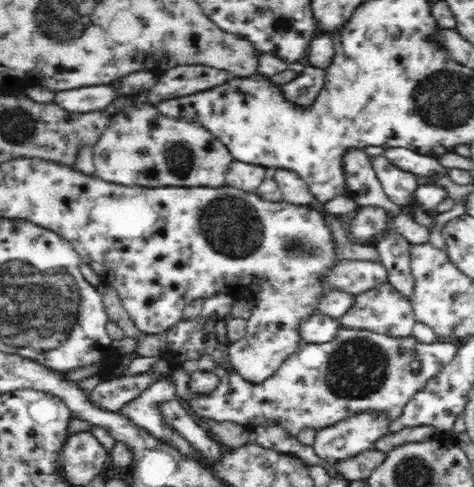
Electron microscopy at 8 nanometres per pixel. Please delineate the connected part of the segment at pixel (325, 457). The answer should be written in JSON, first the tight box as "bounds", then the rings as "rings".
{"bounds":[310,414,387,466],"rings":[[[358,414],[319,430],[314,435],[314,442],[310,447],[316,458],[326,466],[338,465],[338,462],[344,462],[361,452],[374,449],[376,440],[383,436],[383,430],[387,424],[385,420],[375,420],[375,416]]]}

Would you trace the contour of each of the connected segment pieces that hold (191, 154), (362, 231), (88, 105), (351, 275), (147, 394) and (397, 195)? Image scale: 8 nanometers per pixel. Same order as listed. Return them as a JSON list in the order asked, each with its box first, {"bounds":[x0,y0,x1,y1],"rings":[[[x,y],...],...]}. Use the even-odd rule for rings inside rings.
[{"bounds":[91,104,234,188],"rings":[[[143,104],[143,108],[136,109],[128,114],[120,112],[112,116],[110,126],[108,126],[106,132],[100,136],[100,142],[94,145],[91,153],[92,161],[96,167],[95,176],[101,178],[101,180],[113,183],[114,185],[134,186],[134,184],[138,184],[138,186],[150,186],[150,188],[154,188],[154,186],[222,186],[222,184],[225,184],[224,180],[228,167],[234,160],[230,149],[222,144],[216,137],[211,136],[209,132],[204,131],[202,127],[187,121],[163,120],[163,118],[160,117],[158,109],[152,104]]]},{"bounds":[349,207,387,242],"rings":[[[362,207],[352,216],[349,230],[358,242],[367,242],[387,228],[387,214],[382,207]]]},{"bounds":[56,84,121,112],"rings":[[[94,84],[82,86],[78,89],[60,90],[56,92],[56,103],[69,112],[90,112],[103,110],[116,97],[121,96],[121,84]]]},{"bounds":[330,260,389,295],"rings":[[[342,260],[330,274],[330,285],[355,295],[382,284],[389,284],[388,271],[378,260]]]},{"bounds":[117,374,197,455],"rings":[[[171,374],[156,377],[145,386],[134,398],[117,408],[117,412],[126,417],[132,424],[144,428],[150,434],[178,445],[184,453],[196,455],[197,452],[189,446],[184,435],[166,421],[162,413],[162,404],[178,399],[176,381]]]},{"bounds":[367,154,418,205],"rings":[[[382,154],[370,155],[367,161],[388,199],[396,205],[412,202],[414,190],[418,188],[416,175],[402,170]]]}]

